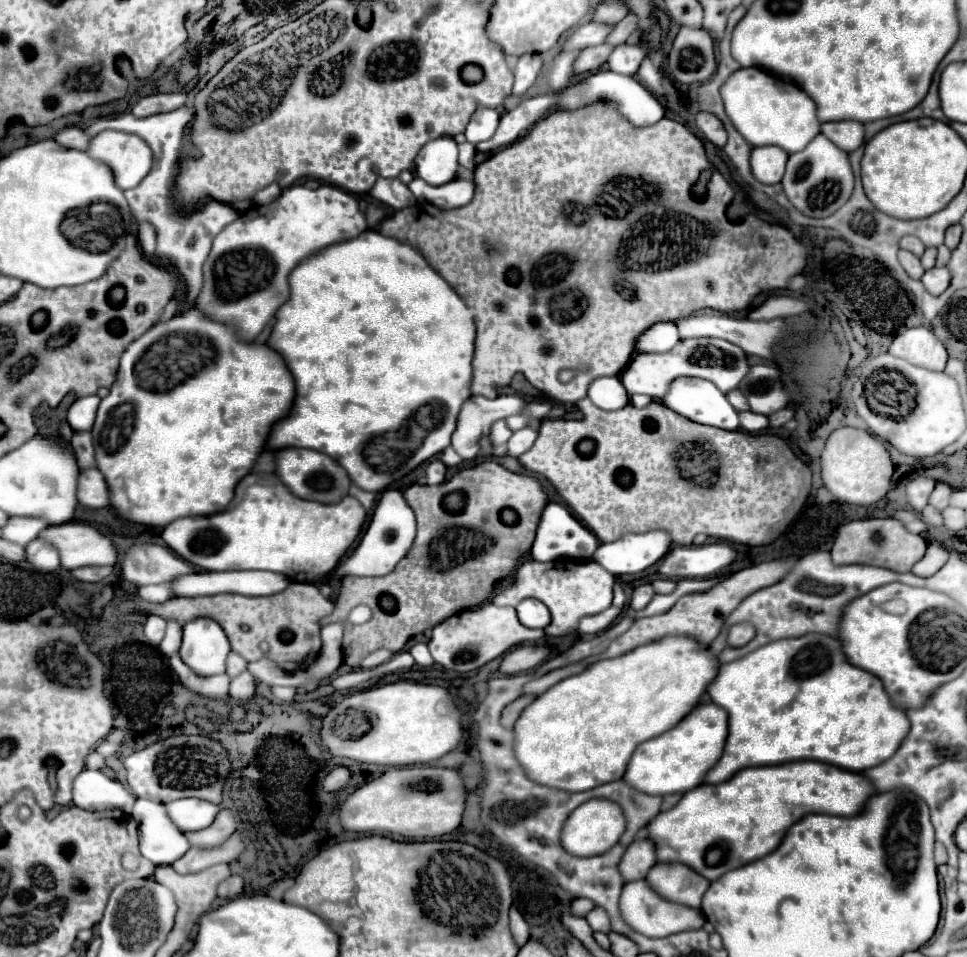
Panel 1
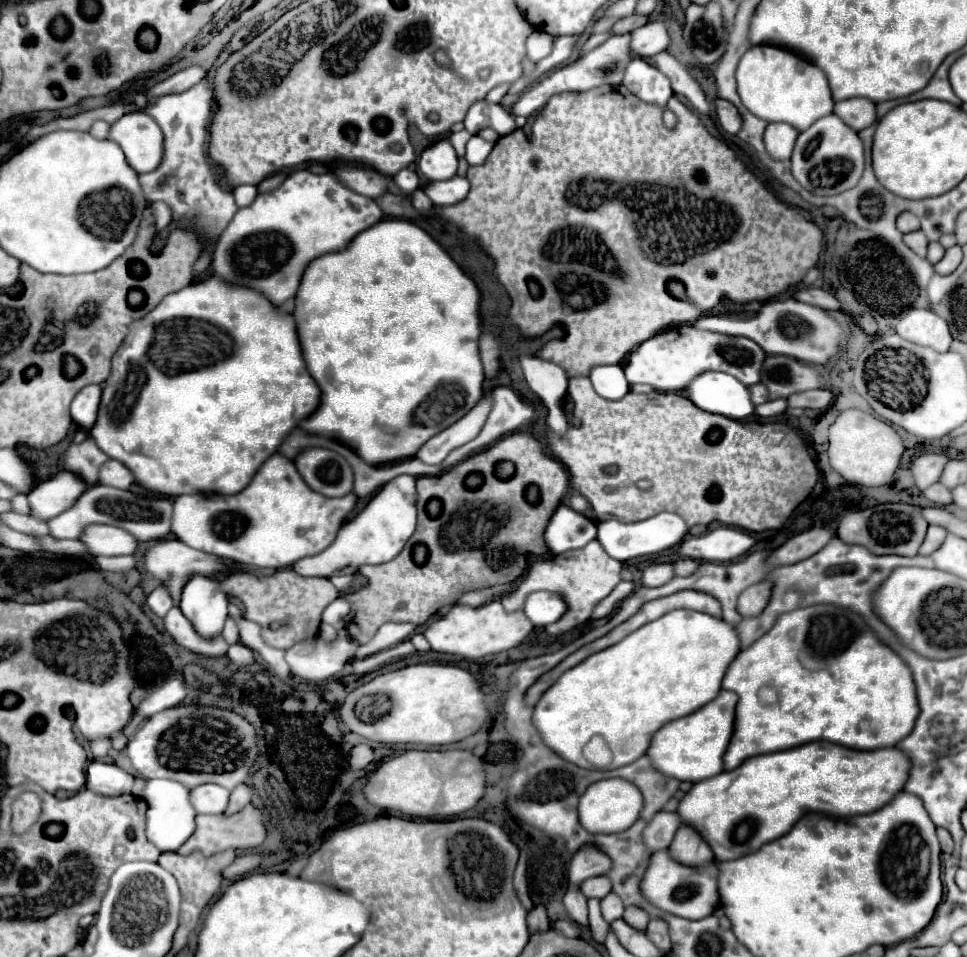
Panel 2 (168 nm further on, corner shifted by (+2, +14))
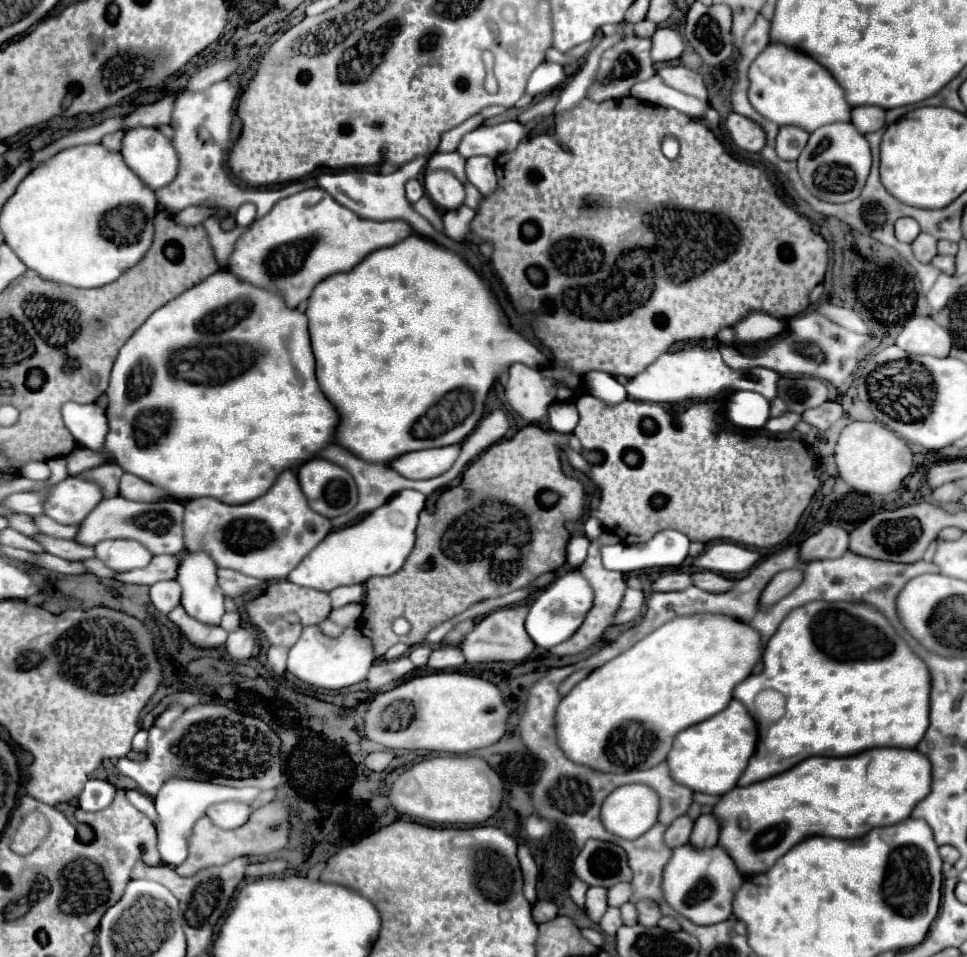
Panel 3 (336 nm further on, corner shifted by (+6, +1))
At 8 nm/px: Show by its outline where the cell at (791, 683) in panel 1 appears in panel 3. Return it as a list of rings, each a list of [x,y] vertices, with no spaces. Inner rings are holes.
[[[812,601],[794,609],[766,643],[762,673],[750,675],[738,683],[734,689],[734,699],[742,701],[752,713],[754,697],[762,689],[776,689],[786,697],[786,715],[776,721],[766,735],[760,735],[760,749],[750,757],[738,785],[768,779],[814,755],[848,757],[886,745],[914,749],[928,729],[930,673],[926,665],[910,651],[902,635],[890,627],[882,613],[858,603]]]

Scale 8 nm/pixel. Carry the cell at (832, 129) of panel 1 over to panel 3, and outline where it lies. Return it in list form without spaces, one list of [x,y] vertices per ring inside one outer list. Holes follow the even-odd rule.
[[[854,107],[850,115],[850,123],[862,133],[874,133],[884,127],[884,109],[880,107]]]

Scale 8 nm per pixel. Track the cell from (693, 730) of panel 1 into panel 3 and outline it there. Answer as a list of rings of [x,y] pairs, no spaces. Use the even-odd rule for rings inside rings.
[[[734,699],[724,711],[676,735],[672,751],[666,757],[666,763],[676,783],[684,783],[688,789],[696,793],[724,795],[732,787],[736,787],[736,781],[740,773],[746,769],[746,763],[754,753],[754,747],[756,747],[756,725],[748,715],[746,707]]]

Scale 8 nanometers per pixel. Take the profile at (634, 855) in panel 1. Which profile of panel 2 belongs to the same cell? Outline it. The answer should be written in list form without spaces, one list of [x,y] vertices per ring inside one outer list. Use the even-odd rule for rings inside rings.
[[[658,812],[644,830],[644,844],[654,850],[670,846],[676,830],[680,828],[680,816],[676,812]]]

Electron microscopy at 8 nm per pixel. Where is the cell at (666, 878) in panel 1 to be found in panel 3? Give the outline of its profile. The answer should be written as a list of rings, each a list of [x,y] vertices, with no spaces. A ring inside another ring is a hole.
[[[700,815],[694,821],[694,829],[690,835],[688,845],[698,847],[698,849],[708,849],[718,843],[718,823],[712,819],[712,815]]]

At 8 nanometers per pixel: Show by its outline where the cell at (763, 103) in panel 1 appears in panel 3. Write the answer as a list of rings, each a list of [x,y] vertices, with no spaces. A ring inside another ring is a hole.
[[[770,43],[748,69],[748,101],[768,121],[784,127],[794,125],[808,133],[816,127],[850,121],[850,105],[844,99],[844,91],[828,71],[810,59],[806,53],[786,47],[782,43]]]

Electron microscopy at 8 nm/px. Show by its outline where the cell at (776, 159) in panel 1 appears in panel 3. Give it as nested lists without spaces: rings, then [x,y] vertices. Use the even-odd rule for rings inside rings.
[[[782,127],[776,137],[776,153],[784,161],[796,161],[808,141],[808,133],[798,127]]]

